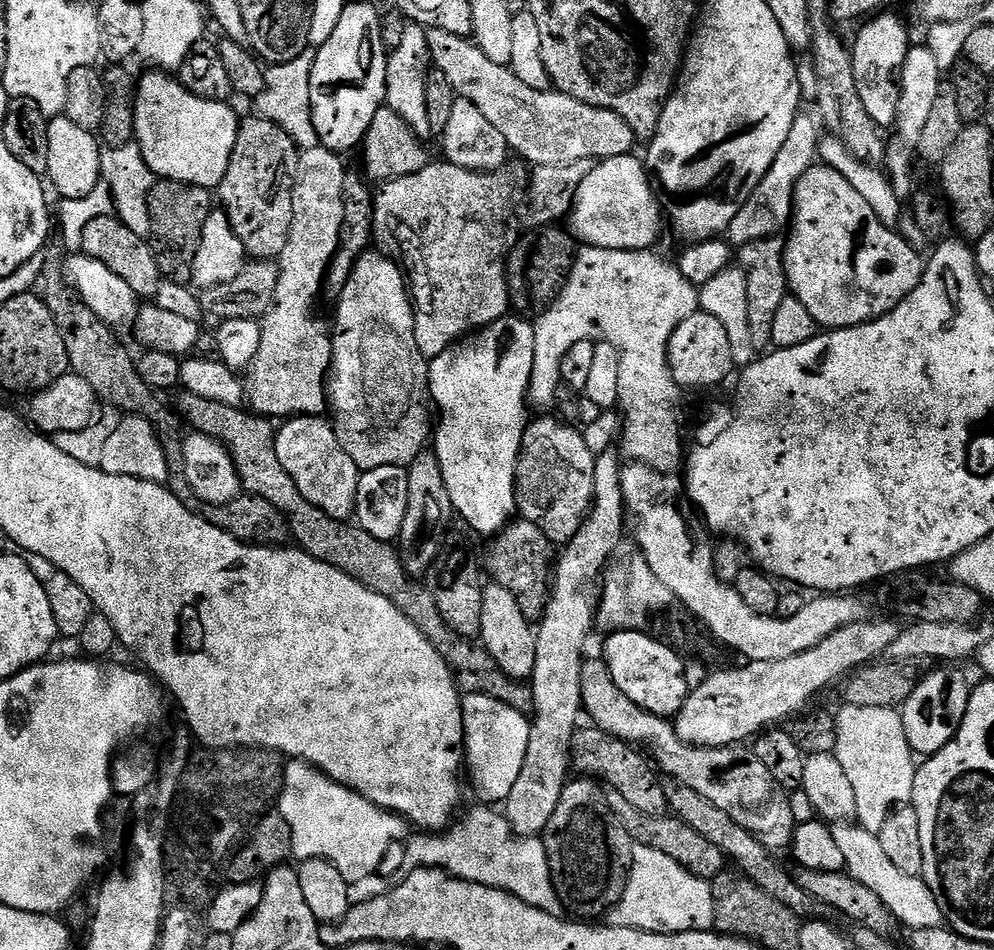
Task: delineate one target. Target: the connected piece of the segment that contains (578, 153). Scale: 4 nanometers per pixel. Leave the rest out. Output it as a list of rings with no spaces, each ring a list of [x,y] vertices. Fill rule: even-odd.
[[[437,28],[427,29],[427,34],[432,68],[446,74],[446,78],[450,78],[450,86],[454,86],[457,97],[474,102],[474,106],[482,110],[482,115],[490,122],[490,126],[494,126],[494,130],[498,130],[502,133],[502,138],[506,138],[509,149],[515,155],[517,152],[522,159],[529,160],[529,165],[558,166],[579,160],[599,162],[629,155],[633,151],[632,147],[637,147],[634,130],[630,130],[630,126],[626,126],[626,122],[618,114],[605,108],[595,108],[586,102],[578,102],[559,90],[543,92],[534,90],[534,86],[526,86],[522,78],[512,73],[509,65],[490,62],[490,58],[486,58],[480,47],[467,36],[450,34]]]

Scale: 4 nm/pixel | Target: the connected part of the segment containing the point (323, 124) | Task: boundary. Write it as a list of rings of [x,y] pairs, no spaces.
[[[345,3],[342,18],[338,18],[338,26],[334,26],[334,34],[315,49],[314,66],[310,70],[310,106],[321,148],[337,154],[352,152],[356,147],[357,151],[367,138],[374,116],[385,107],[388,95],[386,66],[390,52],[384,48],[381,17],[381,10],[372,4]]]

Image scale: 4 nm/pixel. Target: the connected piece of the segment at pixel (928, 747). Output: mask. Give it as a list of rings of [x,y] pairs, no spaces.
[[[940,666],[937,672],[921,679],[902,709],[906,738],[917,757],[927,758],[946,746],[958,734],[966,706],[972,697],[972,688],[960,672],[947,672]]]

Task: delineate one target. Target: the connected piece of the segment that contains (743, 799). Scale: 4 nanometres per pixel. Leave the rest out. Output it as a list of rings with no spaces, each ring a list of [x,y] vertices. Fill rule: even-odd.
[[[585,659],[582,670],[582,705],[595,727],[614,738],[624,740],[633,746],[642,746],[645,753],[652,752],[651,759],[655,767],[665,777],[673,776],[675,783],[682,787],[689,787],[695,793],[702,794],[707,801],[712,802],[719,809],[730,814],[738,826],[751,832],[752,836],[762,846],[778,850],[787,849],[792,843],[792,835],[796,833],[796,819],[790,810],[789,793],[770,778],[770,770],[758,762],[755,751],[744,746],[731,748],[703,748],[693,744],[684,744],[678,738],[675,723],[671,719],[650,714],[642,710],[618,686],[614,686],[614,678],[610,678],[610,670],[603,659]]]

